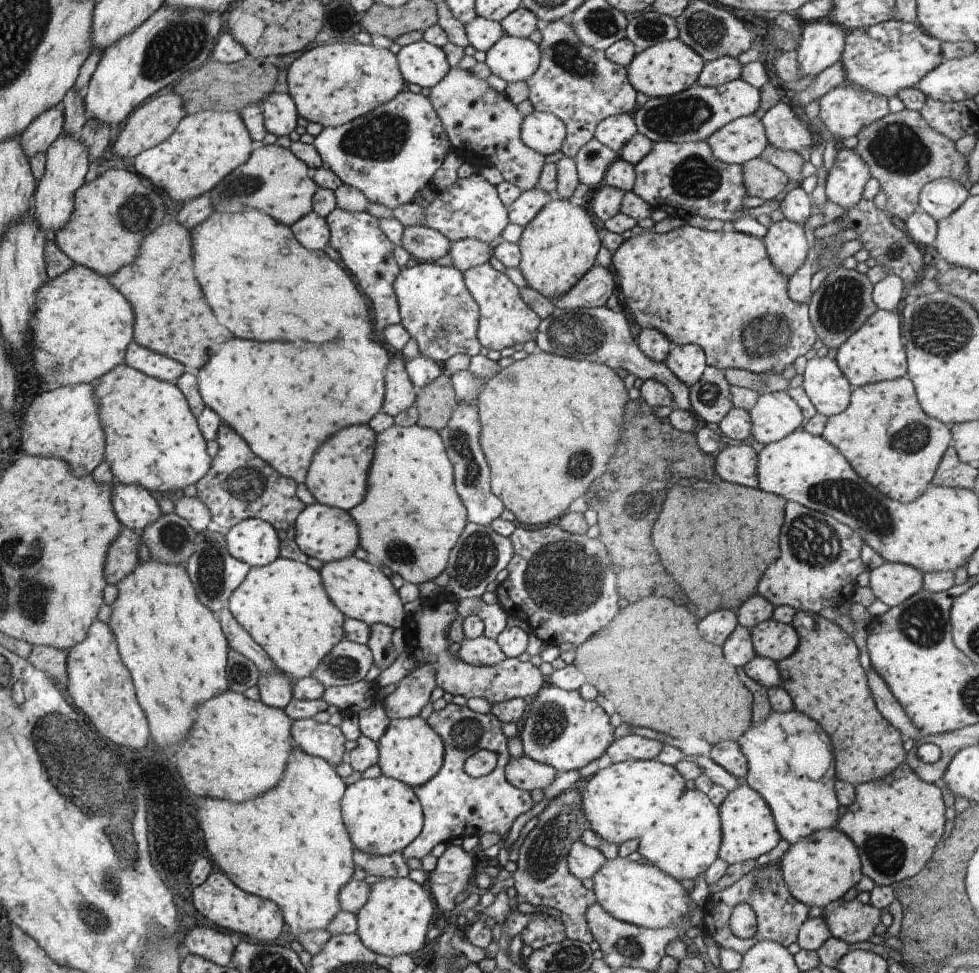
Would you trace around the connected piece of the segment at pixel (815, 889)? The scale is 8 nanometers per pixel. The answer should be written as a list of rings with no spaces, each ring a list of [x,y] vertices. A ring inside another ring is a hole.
[[[836,826],[816,831],[791,844],[778,861],[778,866],[792,896],[809,908],[826,908],[834,901],[842,899],[863,876],[856,845]]]

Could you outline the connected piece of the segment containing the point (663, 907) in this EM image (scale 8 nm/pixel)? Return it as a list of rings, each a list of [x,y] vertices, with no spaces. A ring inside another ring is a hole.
[[[619,854],[612,860],[605,860],[605,864],[595,872],[593,881],[597,903],[615,919],[650,929],[678,925],[682,933],[692,926],[684,887],[650,863],[629,861]]]

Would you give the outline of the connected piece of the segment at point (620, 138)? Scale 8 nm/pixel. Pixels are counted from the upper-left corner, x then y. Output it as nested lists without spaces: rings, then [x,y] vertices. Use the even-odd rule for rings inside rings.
[[[622,113],[605,118],[598,124],[595,136],[605,147],[620,154],[622,147],[637,133],[631,113]]]

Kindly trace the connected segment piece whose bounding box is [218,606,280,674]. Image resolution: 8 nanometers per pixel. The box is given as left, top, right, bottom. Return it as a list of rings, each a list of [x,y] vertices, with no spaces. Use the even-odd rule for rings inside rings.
[[[228,606],[219,612],[218,619],[226,633],[230,650],[238,651],[242,656],[248,657],[248,660],[251,660],[262,674],[272,669],[280,671],[266,651],[244,630]]]

